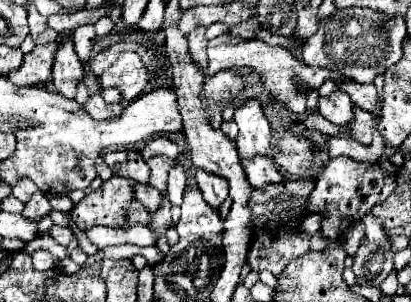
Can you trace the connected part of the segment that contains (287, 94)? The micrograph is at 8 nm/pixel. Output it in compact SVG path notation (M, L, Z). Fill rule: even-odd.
M222 34L222 36L208 42L208 66L204 70L208 76L212 76L224 68L246 68L246 66L250 66L252 70L256 70L264 78L266 88L272 90L276 102L280 102L282 106L290 108L296 114L306 112L306 94L294 84L294 80L292 80L294 76L304 80L308 84L308 88L312 88L312 90L318 90L326 78L334 78L336 84L342 80L342 76L338 76L332 70L306 66L302 60L292 56L290 50L286 50L282 46L268 46L266 42L260 42L260 40L246 40L246 38L230 36L230 34Z

